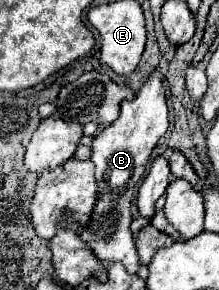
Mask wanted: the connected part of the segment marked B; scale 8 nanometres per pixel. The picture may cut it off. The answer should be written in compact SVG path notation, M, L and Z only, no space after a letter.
M159 74L149 76L145 86L137 92L133 100L121 102L119 118L105 126L99 134L95 134L91 142L91 162L95 164L95 180L97 180L97 196L95 206L91 210L91 220L87 228L81 232L81 240L87 248L103 262L121 262L127 272L135 274L139 268L139 256L135 250L133 234L131 234L131 200L135 196L135 188L145 172L147 160L157 144L157 140L169 128L167 100L165 88Z

